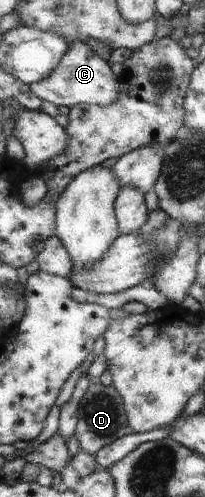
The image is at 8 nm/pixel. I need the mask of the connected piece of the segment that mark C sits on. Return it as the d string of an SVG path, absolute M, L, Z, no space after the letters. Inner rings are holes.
M74 42L70 49L60 59L60 65L50 71L50 77L31 85L31 90L44 101L49 101L57 107L60 105L73 108L78 104L112 105L123 87L122 78L116 77L111 65L108 65L98 52L86 42Z

